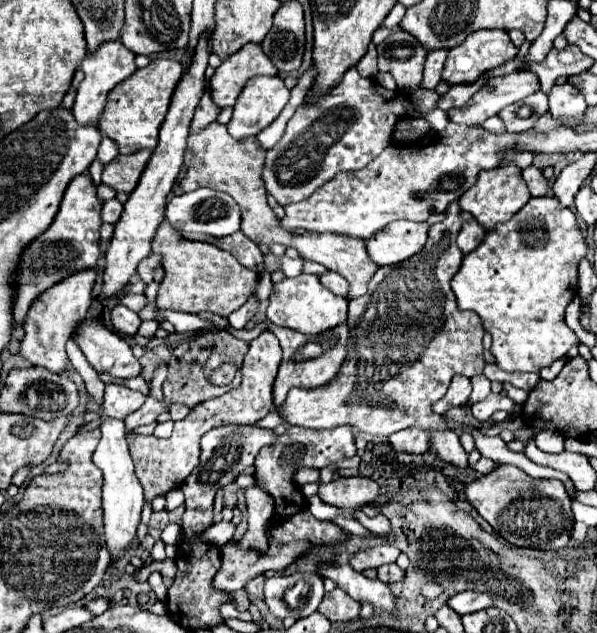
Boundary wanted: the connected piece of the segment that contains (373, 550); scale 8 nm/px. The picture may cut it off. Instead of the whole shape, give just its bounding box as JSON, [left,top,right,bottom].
[350,545,400,571]

